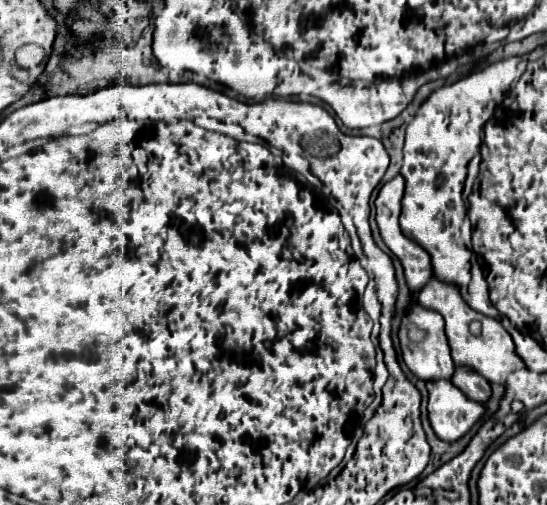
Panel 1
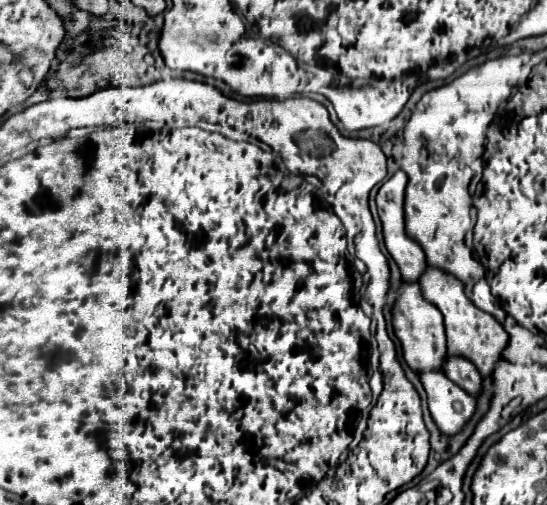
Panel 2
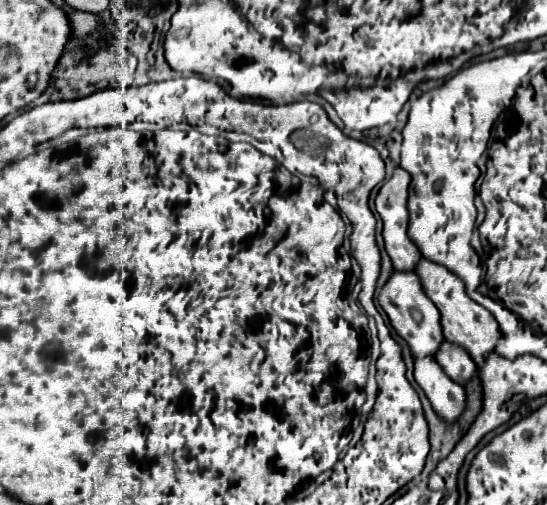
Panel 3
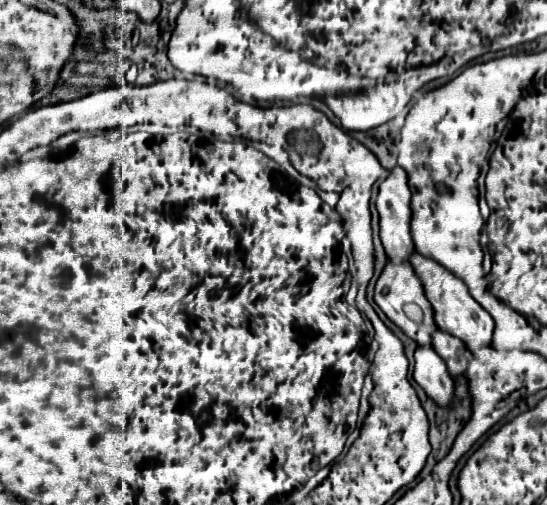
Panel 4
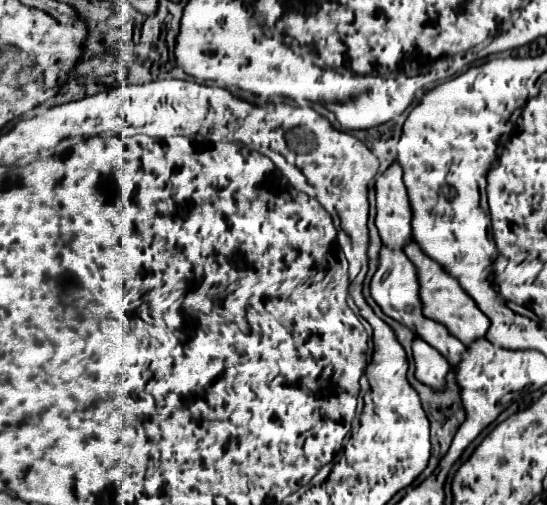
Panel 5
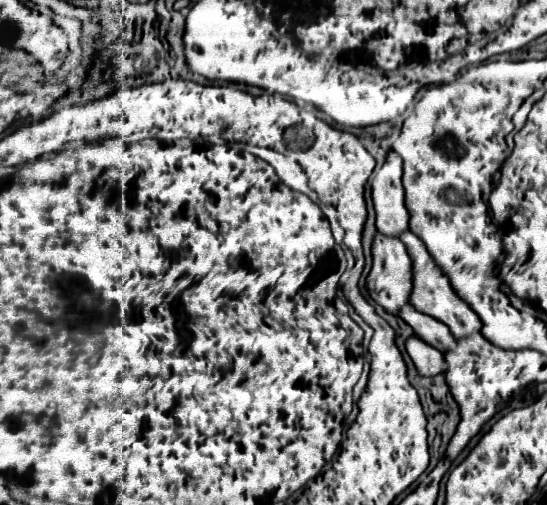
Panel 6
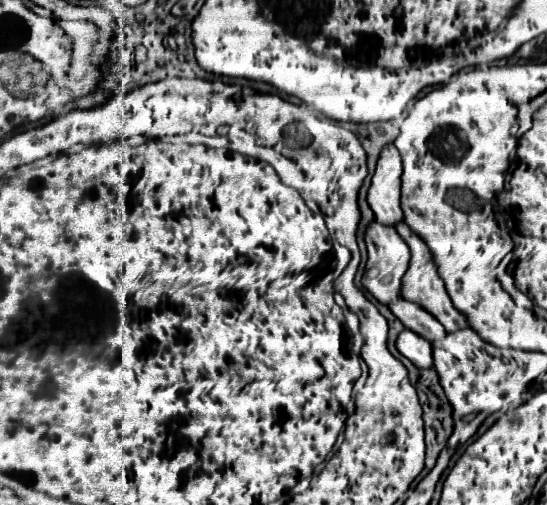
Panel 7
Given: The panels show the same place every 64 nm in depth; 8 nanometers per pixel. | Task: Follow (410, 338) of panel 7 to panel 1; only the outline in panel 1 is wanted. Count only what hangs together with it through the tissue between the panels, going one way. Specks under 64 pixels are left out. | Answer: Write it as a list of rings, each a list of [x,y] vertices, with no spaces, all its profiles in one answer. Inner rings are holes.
[[[430,382],[428,392],[428,418],[444,442],[460,440],[484,416],[484,406],[468,400],[450,382]]]

